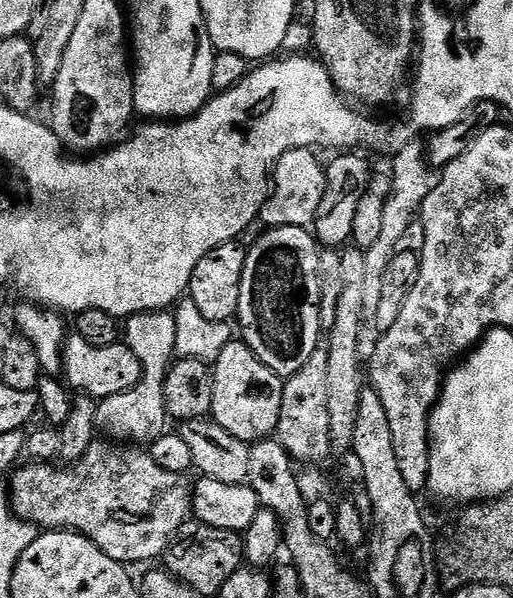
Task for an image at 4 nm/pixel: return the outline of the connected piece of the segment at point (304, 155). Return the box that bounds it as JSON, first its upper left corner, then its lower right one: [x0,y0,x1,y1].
[259,147,327,228]

